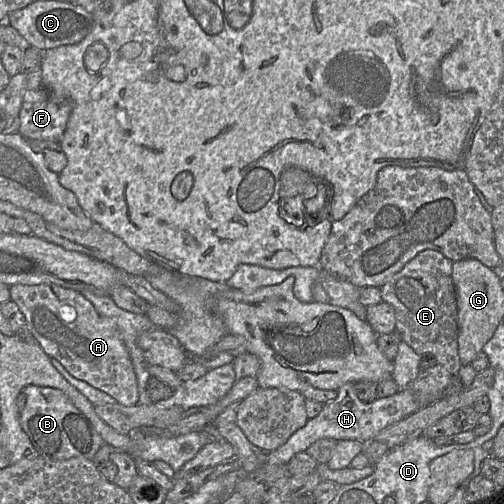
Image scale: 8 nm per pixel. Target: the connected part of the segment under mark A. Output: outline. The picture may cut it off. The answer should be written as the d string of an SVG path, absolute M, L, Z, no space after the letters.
M13 284L9 286L9 292L10 299L23 313L33 340L50 358L59 361L75 378L107 393L119 404L134 406L138 403L139 394L132 360L113 319L100 315L80 292L56 284Z

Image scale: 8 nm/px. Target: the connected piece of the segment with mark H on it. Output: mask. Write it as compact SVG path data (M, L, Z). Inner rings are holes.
M346 383L338 389L337 397L323 404L321 412L293 433L290 438L276 450L267 452L269 464L287 465L290 459L319 439L330 438L336 441L355 440L364 443L388 426L412 415L421 409L420 403L409 388L399 390L395 395L365 403L355 393L354 383Z

